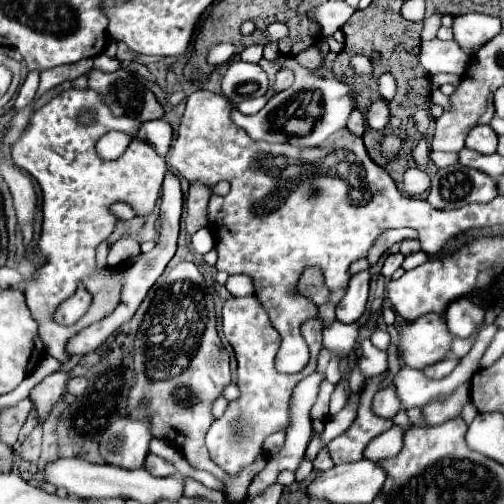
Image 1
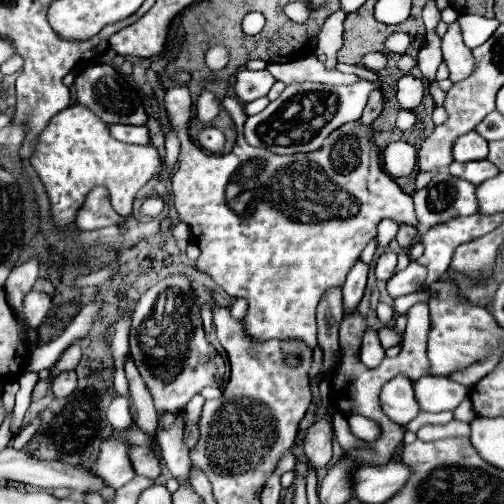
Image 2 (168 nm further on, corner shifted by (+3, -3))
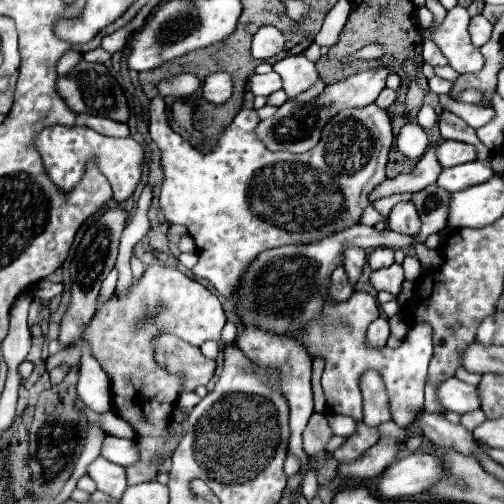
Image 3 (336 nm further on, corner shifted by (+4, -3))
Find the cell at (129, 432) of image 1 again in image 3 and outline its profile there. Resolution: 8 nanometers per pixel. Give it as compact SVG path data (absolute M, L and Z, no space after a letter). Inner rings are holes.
M99 456L91 466L89 466L89 472L87 472L95 484L97 484L97 490L109 494L113 500L119 500L127 488L127 476L125 476L125 468L123 466L117 466L109 460L105 460L103 456Z

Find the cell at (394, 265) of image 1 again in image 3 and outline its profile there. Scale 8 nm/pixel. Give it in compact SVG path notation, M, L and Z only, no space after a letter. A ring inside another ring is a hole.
M375 248L373 254L367 258L371 270L381 270L393 264L393 250L391 248Z

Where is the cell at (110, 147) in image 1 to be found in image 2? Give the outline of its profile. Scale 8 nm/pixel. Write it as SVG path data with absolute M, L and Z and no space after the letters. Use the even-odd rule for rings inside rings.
M110 124L108 130L110 130L110 134L112 134L116 140L120 140L120 142L150 144L148 128L146 128L146 126L122 126L122 124Z

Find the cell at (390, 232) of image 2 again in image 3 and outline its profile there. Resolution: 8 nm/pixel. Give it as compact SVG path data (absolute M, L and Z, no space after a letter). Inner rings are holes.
M367 206L365 212L363 212L363 216L361 216L361 222L365 222L367 226L375 226L375 224L385 222L385 220L387 220L387 216L383 216L381 212L377 212L373 206Z

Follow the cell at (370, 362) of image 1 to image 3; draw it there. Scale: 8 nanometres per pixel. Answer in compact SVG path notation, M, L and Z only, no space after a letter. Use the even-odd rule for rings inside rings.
M377 318L375 322L369 324L365 338L365 344L369 344L369 348L383 348L387 338L389 338L389 324L385 318Z

